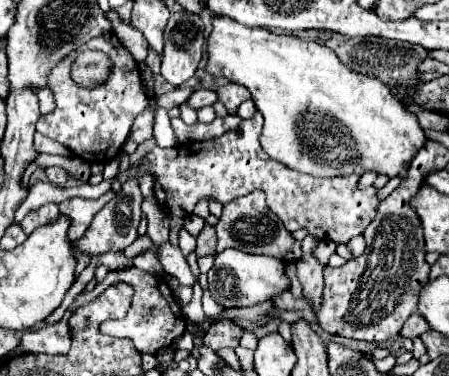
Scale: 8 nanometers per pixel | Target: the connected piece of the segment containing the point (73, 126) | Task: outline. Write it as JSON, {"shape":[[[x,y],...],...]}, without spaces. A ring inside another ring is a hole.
{"shape":[[[103,35],[99,39],[91,39],[91,43],[83,47],[83,49],[97,49],[109,55],[113,68],[107,82],[93,88],[77,85],[71,77],[71,65],[77,57],[77,51],[73,51],[69,59],[63,59],[63,63],[59,63],[55,71],[51,71],[51,79],[47,85],[55,93],[57,109],[49,115],[43,115],[37,121],[37,131],[41,135],[69,147],[77,157],[91,161],[91,163],[93,161],[107,163],[113,157],[117,157],[119,149],[129,137],[133,119],[139,113],[143,113],[149,105],[149,97],[143,89],[137,61],[131,57],[131,53],[125,47],[121,47],[115,39],[113,41],[111,39],[113,35],[107,35],[107,37]]]}

